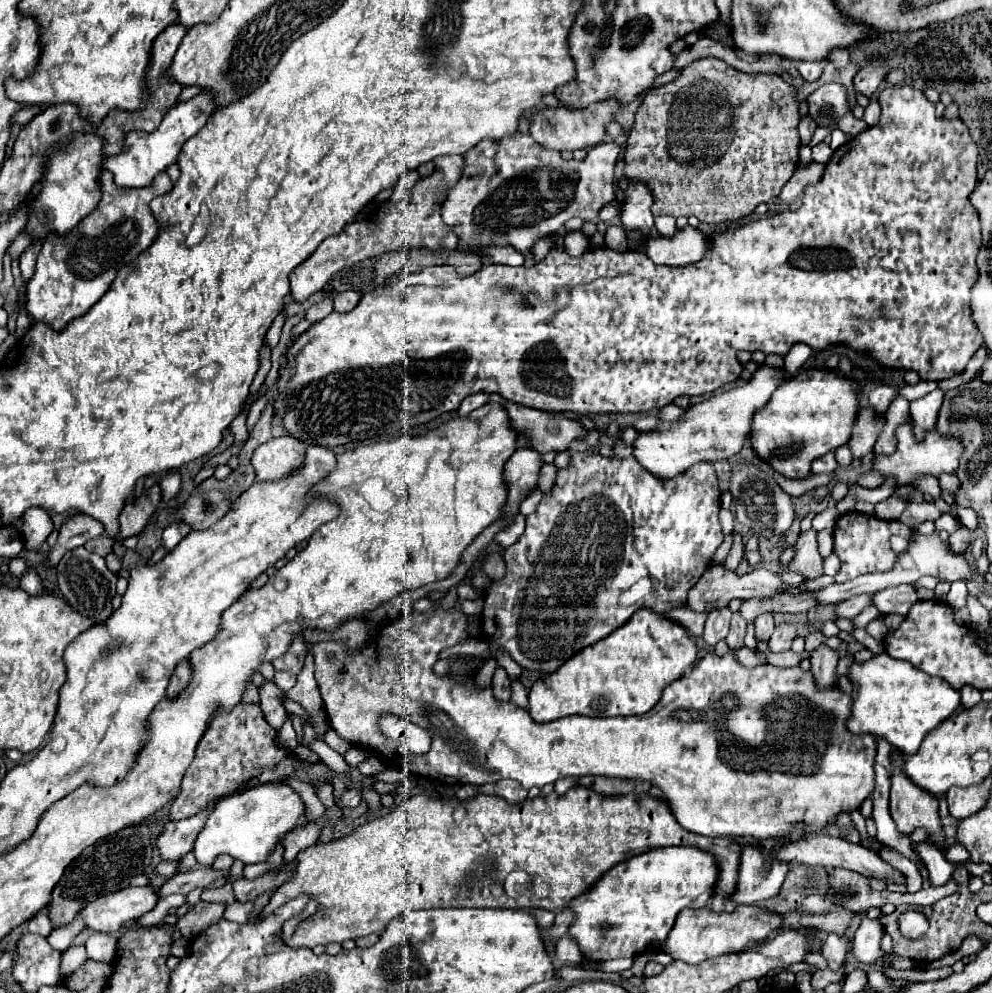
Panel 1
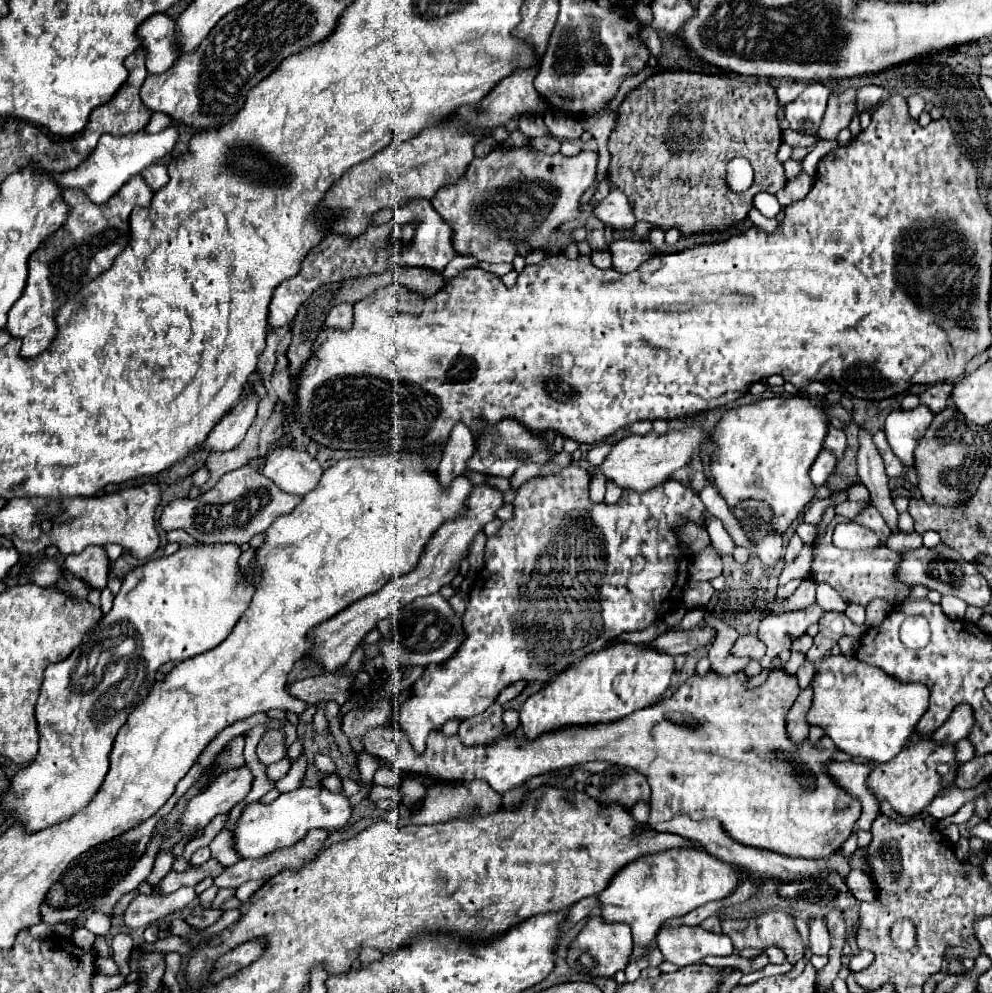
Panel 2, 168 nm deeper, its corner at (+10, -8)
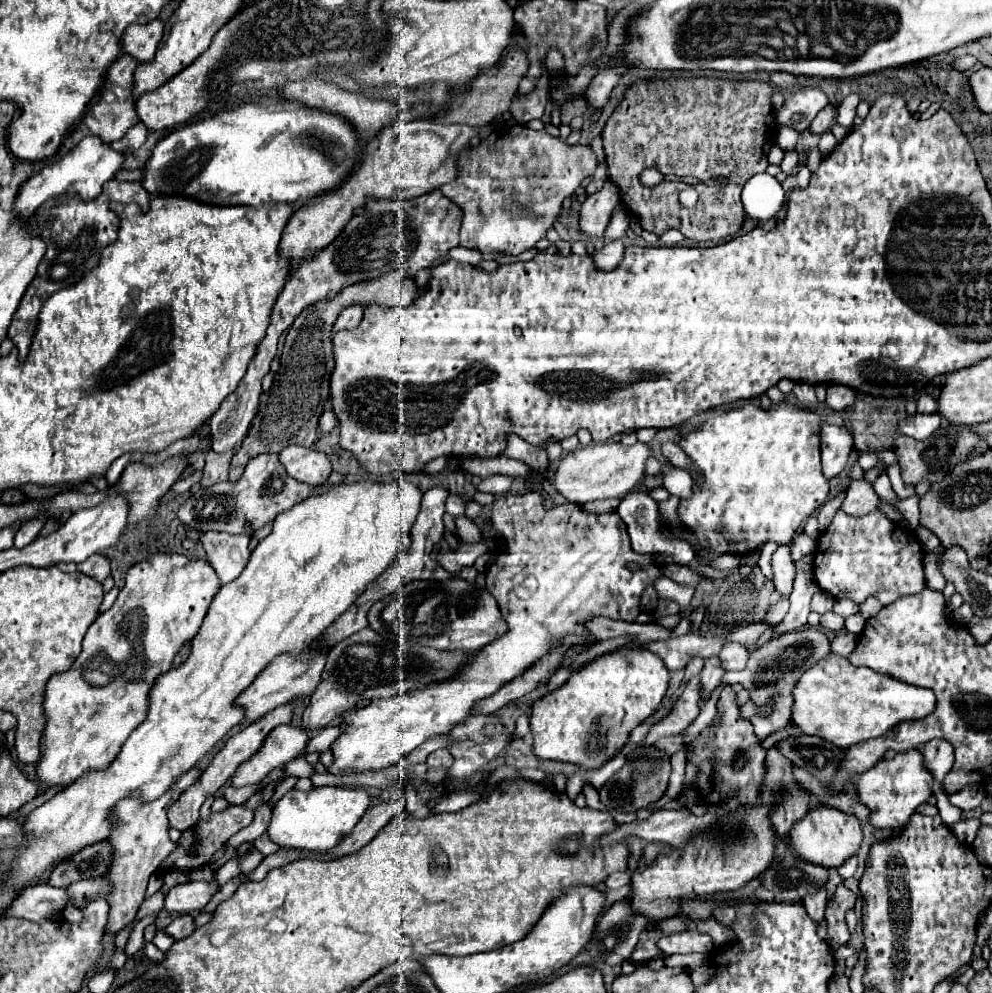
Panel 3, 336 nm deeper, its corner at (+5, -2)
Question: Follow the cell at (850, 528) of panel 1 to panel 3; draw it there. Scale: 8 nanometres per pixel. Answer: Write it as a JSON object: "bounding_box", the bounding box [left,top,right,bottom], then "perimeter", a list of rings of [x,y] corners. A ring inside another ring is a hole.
{"bounding_box":[813,509,925,605],"perimeter":[[[839,509],[827,531],[819,537],[813,575],[817,585],[835,599],[847,597],[861,605],[869,595],[875,595],[883,605],[889,605],[901,595],[913,595],[925,587],[923,549],[917,539],[887,517],[873,513],[859,521],[859,517]]]}

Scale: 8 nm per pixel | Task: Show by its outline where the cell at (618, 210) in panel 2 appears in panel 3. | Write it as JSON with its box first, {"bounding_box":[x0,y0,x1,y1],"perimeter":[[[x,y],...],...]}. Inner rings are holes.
{"bounding_box":[579,181,621,239],"perimeter":[[[605,181],[605,187],[595,195],[589,195],[581,205],[581,221],[579,221],[581,231],[585,231],[589,237],[595,239],[603,237],[603,231],[619,205],[621,197],[617,185],[613,185],[613,181]]]}

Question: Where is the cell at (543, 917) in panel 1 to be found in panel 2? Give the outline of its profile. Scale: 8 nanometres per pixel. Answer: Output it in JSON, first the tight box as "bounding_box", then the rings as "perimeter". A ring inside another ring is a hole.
{"bounding_box":[566,915,632,977],"perimeter":[[[594,915],[570,945],[566,961],[578,973],[612,977],[616,971],[626,969],[626,965],[630,963],[630,955],[632,955],[630,927],[624,923],[608,923],[606,919],[602,919],[602,915]]]}

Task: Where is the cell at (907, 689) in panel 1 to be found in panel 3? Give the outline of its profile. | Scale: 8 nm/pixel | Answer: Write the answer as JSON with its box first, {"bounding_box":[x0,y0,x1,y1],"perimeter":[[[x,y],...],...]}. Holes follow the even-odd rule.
{"bounding_box":[793,653,935,747],"perimeter":[[[829,653],[817,665],[803,673],[793,691],[793,721],[807,733],[823,737],[837,747],[851,747],[877,739],[897,727],[901,721],[923,719],[935,709],[935,693],[927,687],[897,681],[869,667],[855,667],[845,657]]]}

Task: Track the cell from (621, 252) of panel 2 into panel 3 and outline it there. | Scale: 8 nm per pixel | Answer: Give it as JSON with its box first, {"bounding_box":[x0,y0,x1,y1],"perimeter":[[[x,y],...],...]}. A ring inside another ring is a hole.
{"bounding_box":[593,241,625,269],"perimeter":[[[609,241],[601,251],[593,253],[593,259],[597,261],[597,269],[615,269],[625,255],[625,247],[621,241]]]}

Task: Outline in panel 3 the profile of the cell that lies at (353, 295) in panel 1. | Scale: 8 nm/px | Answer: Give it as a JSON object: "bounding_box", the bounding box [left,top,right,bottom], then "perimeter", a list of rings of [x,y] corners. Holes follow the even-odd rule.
{"bounding_box":[333,305,363,331],"perimeter":[[[349,305],[341,311],[341,315],[335,321],[333,331],[341,331],[341,329],[355,329],[363,319],[363,307],[361,305]]]}

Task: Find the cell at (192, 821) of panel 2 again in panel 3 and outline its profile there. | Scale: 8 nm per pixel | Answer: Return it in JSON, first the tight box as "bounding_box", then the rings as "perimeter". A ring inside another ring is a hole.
{"bounding_box":[231,725,307,789],"perimeter":[[[293,725],[275,727],[263,741],[261,749],[251,759],[243,761],[237,767],[231,787],[239,789],[261,783],[273,769],[295,759],[305,749],[305,745],[307,745],[305,729]]]}

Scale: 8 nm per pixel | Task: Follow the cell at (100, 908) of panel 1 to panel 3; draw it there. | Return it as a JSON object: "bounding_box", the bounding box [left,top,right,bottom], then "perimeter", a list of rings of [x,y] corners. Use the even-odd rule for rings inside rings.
{"bounding_box":[163,881,219,913],"perimeter":[[[203,881],[179,883],[167,893],[163,909],[173,913],[191,913],[203,909],[217,889],[219,889],[217,883],[203,883]]]}

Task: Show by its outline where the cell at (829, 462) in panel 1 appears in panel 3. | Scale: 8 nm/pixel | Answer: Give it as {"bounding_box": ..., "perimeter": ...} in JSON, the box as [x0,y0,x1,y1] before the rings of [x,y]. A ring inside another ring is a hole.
{"bounding_box":[821,425,853,479],"perimeter":[[[823,425],[821,429],[821,463],[823,463],[823,475],[827,479],[839,475],[847,463],[847,457],[853,449],[853,437],[849,429],[835,427],[835,425]]]}

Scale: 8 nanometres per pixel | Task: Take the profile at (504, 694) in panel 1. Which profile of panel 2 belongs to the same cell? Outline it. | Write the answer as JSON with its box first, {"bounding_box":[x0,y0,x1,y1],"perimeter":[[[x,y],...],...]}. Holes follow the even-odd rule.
{"bounding_box":[458,703,504,747],"perimeter":[[[492,703],[484,713],[466,719],[460,723],[458,735],[460,741],[466,747],[474,747],[474,745],[492,745],[494,741],[498,741],[504,735],[504,721],[502,721],[502,705],[500,703]]]}

